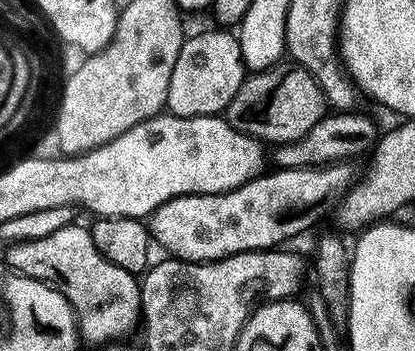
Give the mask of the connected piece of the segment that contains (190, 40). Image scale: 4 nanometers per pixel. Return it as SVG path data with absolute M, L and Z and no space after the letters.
M224 28L189 35L179 51L167 87L167 111L178 117L215 116L225 113L248 75L239 37Z

